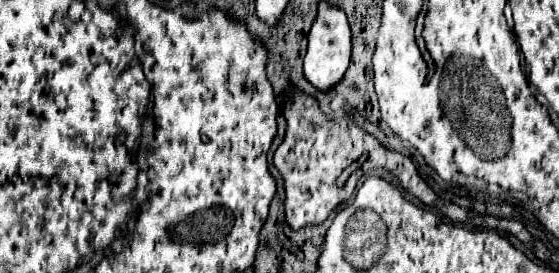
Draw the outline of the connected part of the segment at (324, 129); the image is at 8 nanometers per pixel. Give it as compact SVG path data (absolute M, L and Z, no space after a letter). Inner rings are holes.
M291 90L291 98L293 102L289 102L285 110L287 134L273 154L273 164L285 182L287 222L293 230L299 230L307 224L325 222L339 204L345 204L363 176L361 160L373 154L383 156L383 146L377 138L361 130L353 118L343 118L339 124L327 120L311 96ZM345 170L347 178L339 182Z

